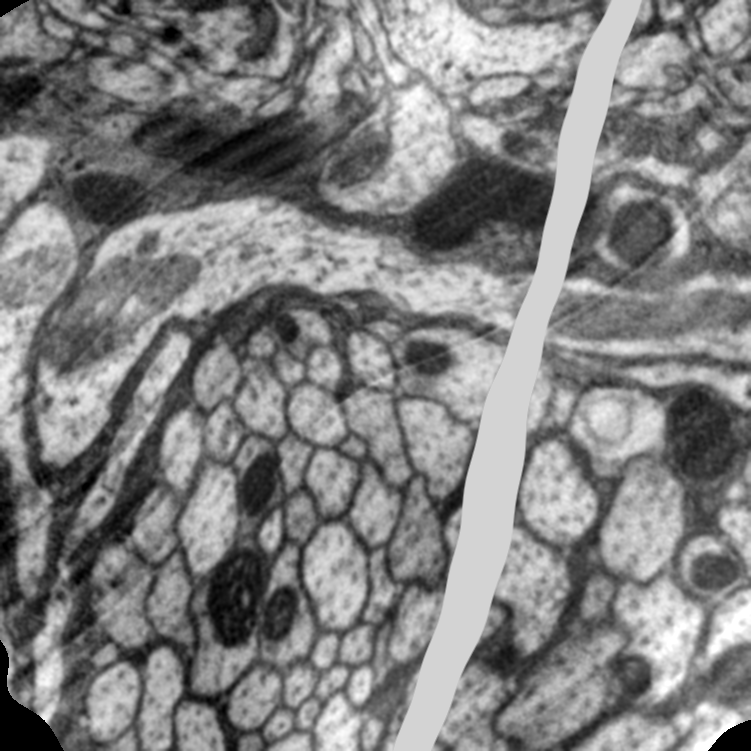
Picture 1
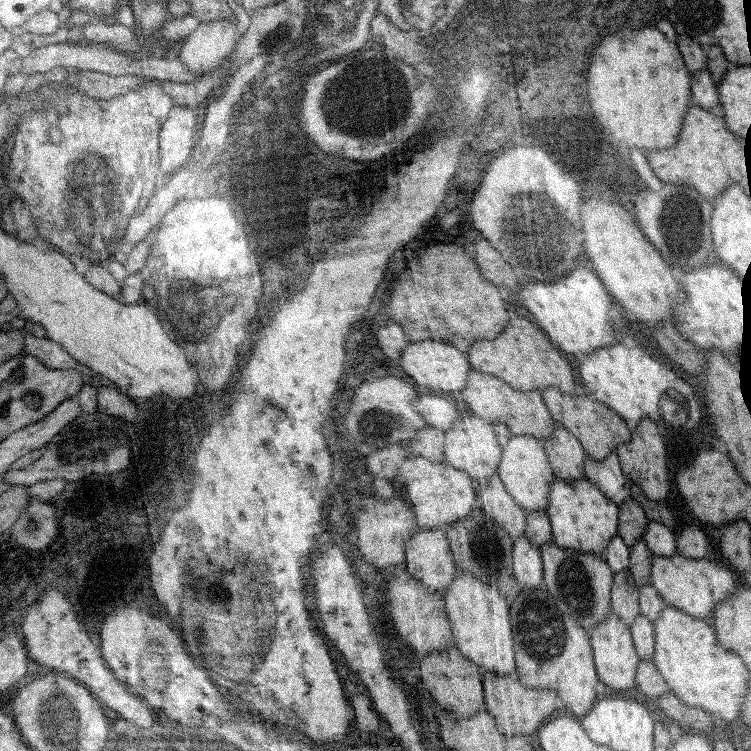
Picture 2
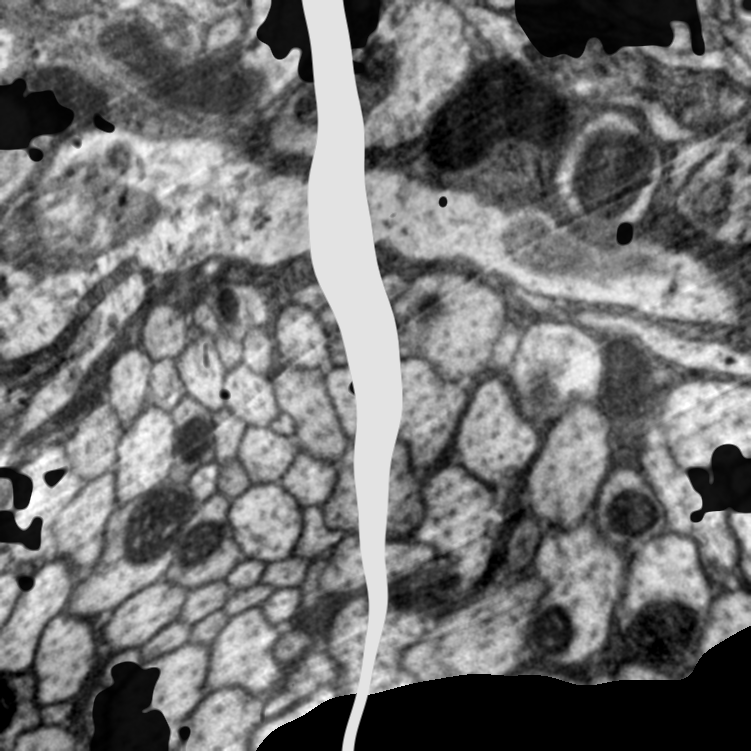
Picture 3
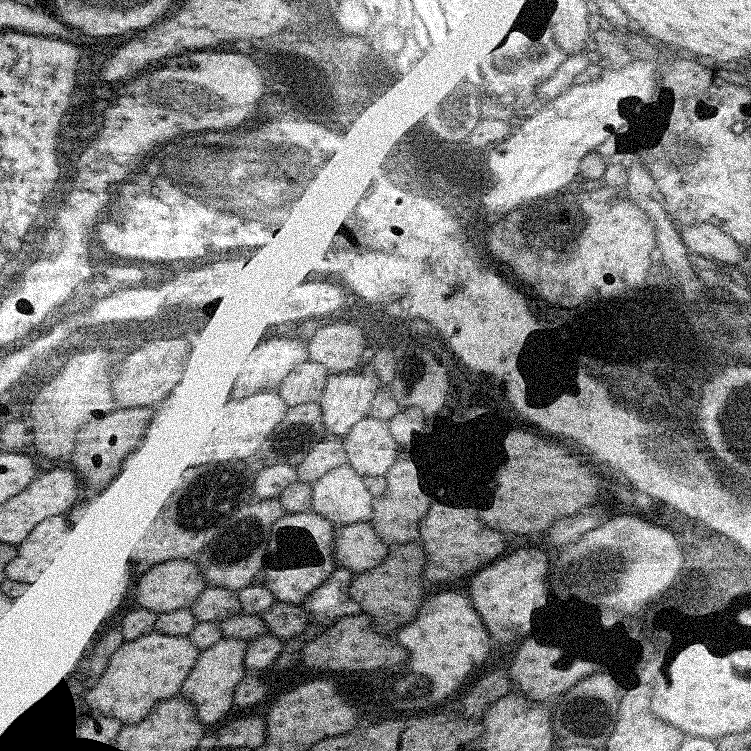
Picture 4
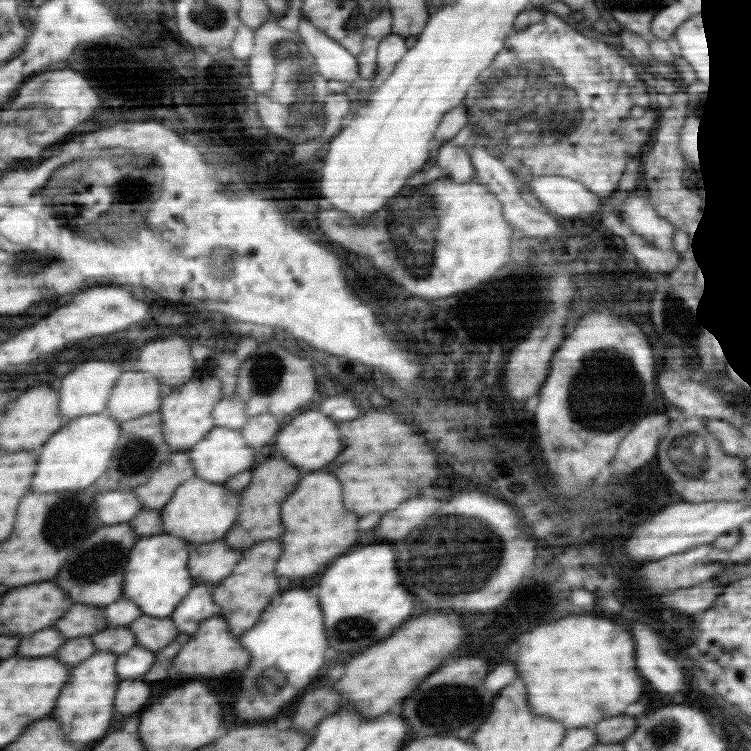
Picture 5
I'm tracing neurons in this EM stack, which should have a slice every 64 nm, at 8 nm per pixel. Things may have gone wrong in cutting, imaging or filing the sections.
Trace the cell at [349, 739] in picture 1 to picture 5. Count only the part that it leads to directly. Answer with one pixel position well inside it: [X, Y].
[86, 707]

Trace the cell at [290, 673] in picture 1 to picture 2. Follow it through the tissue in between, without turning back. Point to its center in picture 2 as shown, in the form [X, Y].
[624, 596]

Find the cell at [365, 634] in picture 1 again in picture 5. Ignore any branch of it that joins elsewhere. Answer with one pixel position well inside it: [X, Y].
[154, 634]

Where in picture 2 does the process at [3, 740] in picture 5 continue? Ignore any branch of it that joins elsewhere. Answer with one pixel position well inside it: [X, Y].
[685, 647]

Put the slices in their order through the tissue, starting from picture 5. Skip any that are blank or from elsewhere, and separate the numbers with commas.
5, 2, 4, 3, 1

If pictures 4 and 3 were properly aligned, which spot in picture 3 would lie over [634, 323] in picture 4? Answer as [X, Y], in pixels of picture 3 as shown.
[476, 116]

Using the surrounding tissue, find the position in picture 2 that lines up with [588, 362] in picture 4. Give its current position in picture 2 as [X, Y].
[305, 248]

